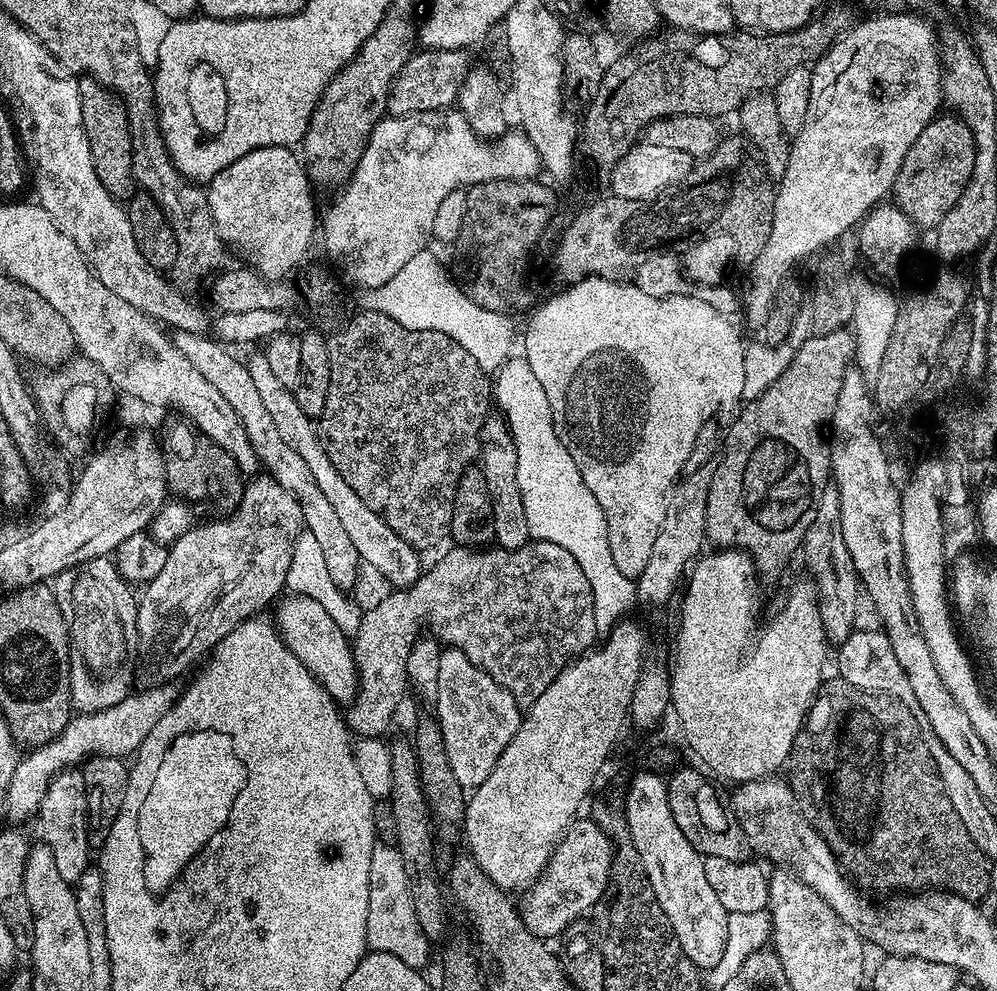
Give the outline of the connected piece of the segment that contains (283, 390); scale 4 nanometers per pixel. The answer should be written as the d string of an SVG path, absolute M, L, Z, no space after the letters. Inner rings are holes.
M257 350L252 356L252 362L250 360L246 364L246 368L264 405L270 410L281 439L294 450L294 454L302 457L302 462L306 462L310 474L314 474L314 482L318 482L318 486L326 494L326 498L330 498L330 504L337 511L338 518L341 519L342 526L346 529L346 534L350 534L350 540L354 542L354 550L358 550L361 561L367 567L369 564L378 575L385 576L392 586L415 584L422 575L421 553L407 544L401 536L394 534L394 530L390 530L390 526L386 526L384 519L378 514L374 514L374 510L370 510L370 506L366 506L362 502L362 498L358 498L358 494L354 494L354 490L350 490L350 486L346 484L342 474L338 474L338 470L334 468L326 454L317 423L312 421L311 417L308 417L300 408L293 389L283 386L282 382L275 377L263 351Z

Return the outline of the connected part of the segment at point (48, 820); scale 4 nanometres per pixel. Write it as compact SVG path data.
M68 767L59 771L49 782L45 796L41 798L38 811L40 818L40 836L43 843L50 846L54 854L54 863L58 865L62 878L66 882L75 885L78 878L90 867L88 852L88 807L84 797L84 774L75 767Z

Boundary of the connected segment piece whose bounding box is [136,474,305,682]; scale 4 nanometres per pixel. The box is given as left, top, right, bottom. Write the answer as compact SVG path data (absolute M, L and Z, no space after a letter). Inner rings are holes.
M264 474L261 480L258 479L252 478L245 483L240 505L227 518L220 518L224 520L202 528L193 526L173 541L168 548L166 566L162 566L153 580L148 581L141 591L145 592L139 593L136 606L138 660L148 668L157 668L161 681L173 681L172 678L194 660L199 661L215 648L216 643L230 634L230 630L244 620L261 615L265 611L263 608L268 603L271 605L285 591L294 546L300 533L305 531L302 506L296 501L296 496L271 475Z

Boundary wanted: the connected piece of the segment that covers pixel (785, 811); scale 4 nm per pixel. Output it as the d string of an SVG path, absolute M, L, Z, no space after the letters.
M776 778L741 783L737 787L740 789L732 796L731 811L752 844L753 853L761 852L772 860L780 860L776 862L783 862L794 870L815 891L820 888L820 876L836 876L836 868L840 862L832 853L832 847L820 837L820 829L810 826L803 811L797 808L796 812L797 797L792 789L783 779L772 779Z

